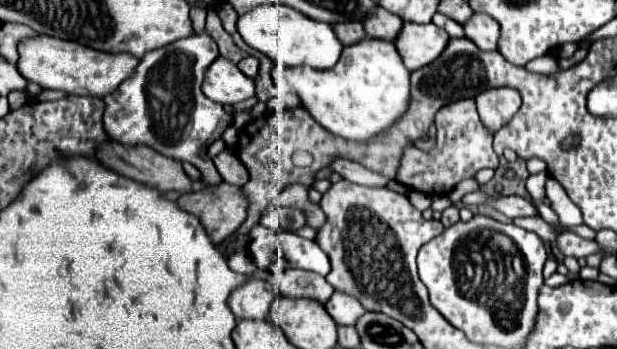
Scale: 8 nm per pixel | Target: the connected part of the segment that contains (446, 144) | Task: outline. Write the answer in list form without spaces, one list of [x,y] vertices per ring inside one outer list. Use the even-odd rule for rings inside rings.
[[[473,98],[457,100],[443,106],[435,116],[435,126],[435,146],[429,152],[423,152],[415,146],[405,148],[401,168],[397,170],[395,178],[403,186],[425,194],[449,194],[461,180],[473,178],[477,170],[499,166],[499,158],[493,152],[493,136],[481,124]]]

